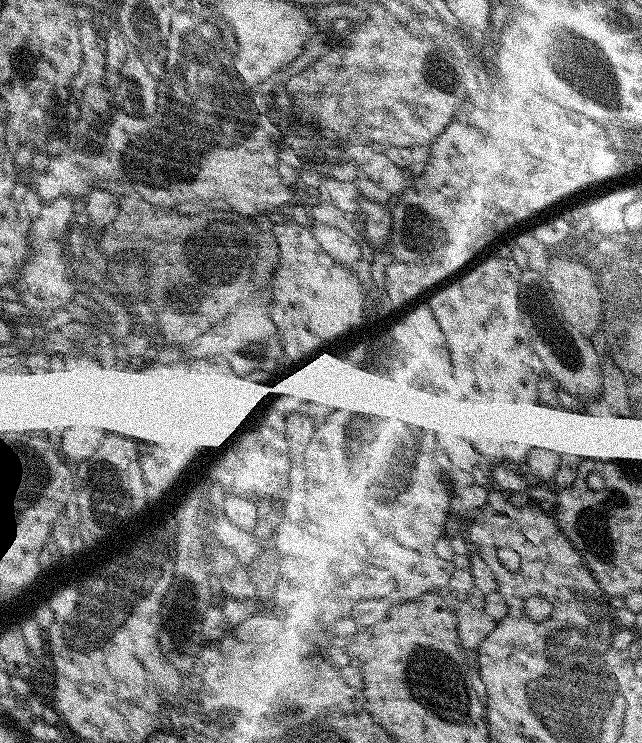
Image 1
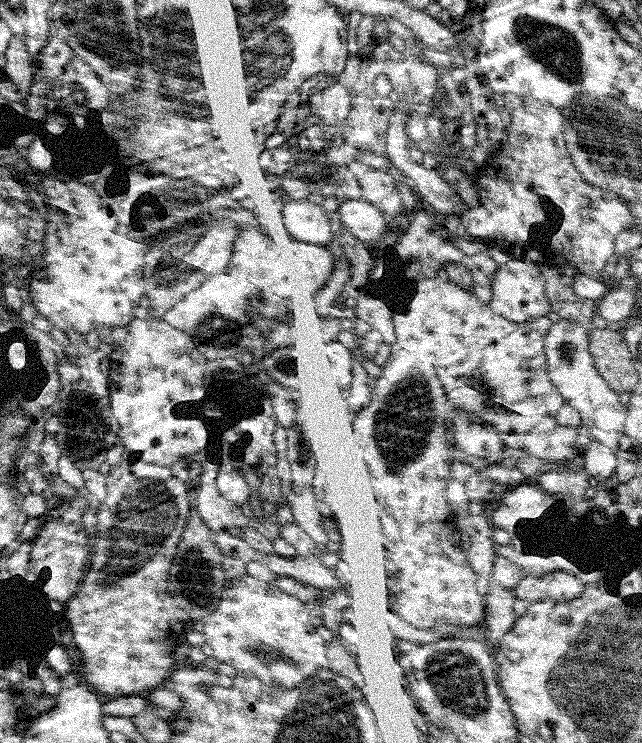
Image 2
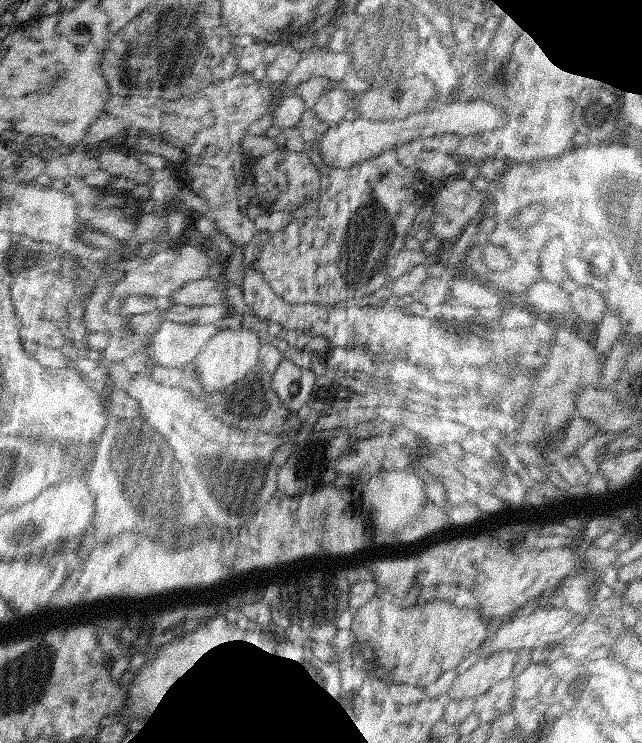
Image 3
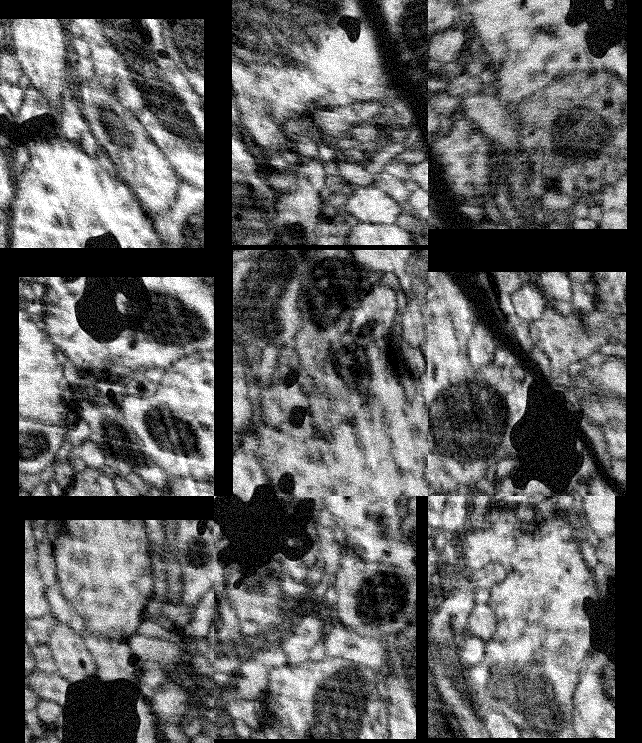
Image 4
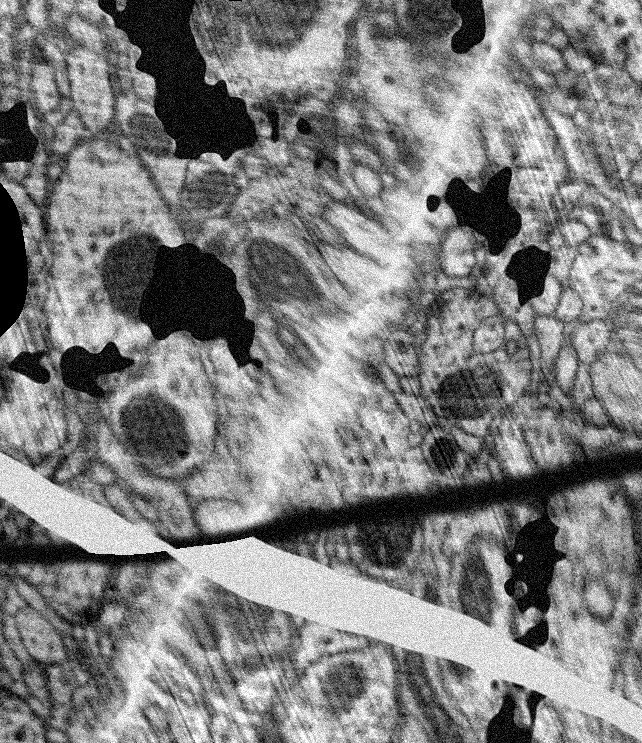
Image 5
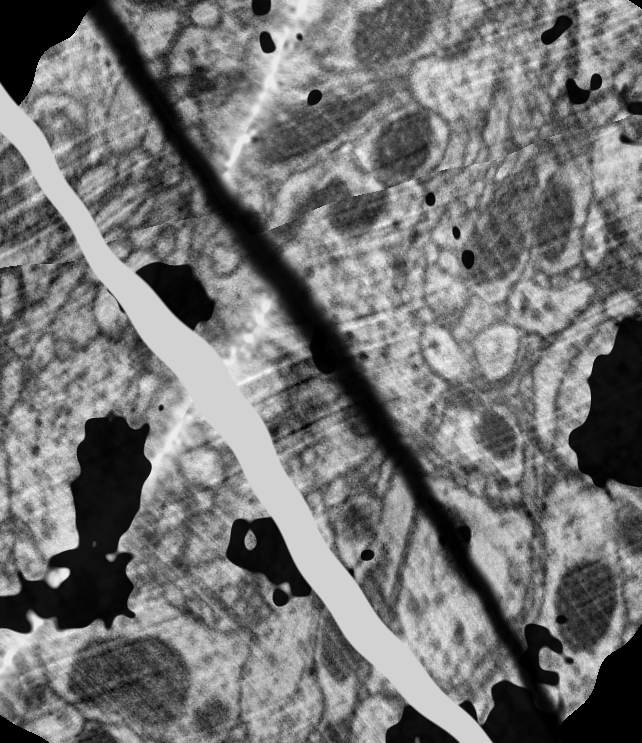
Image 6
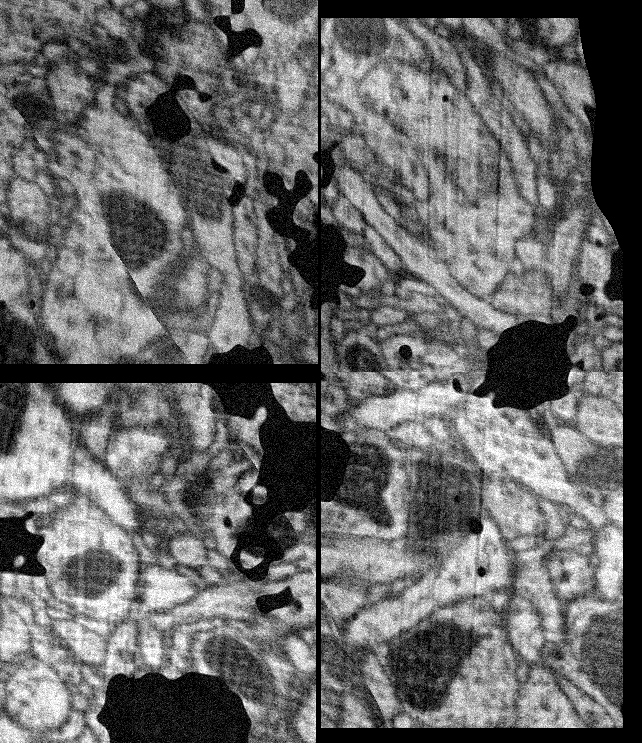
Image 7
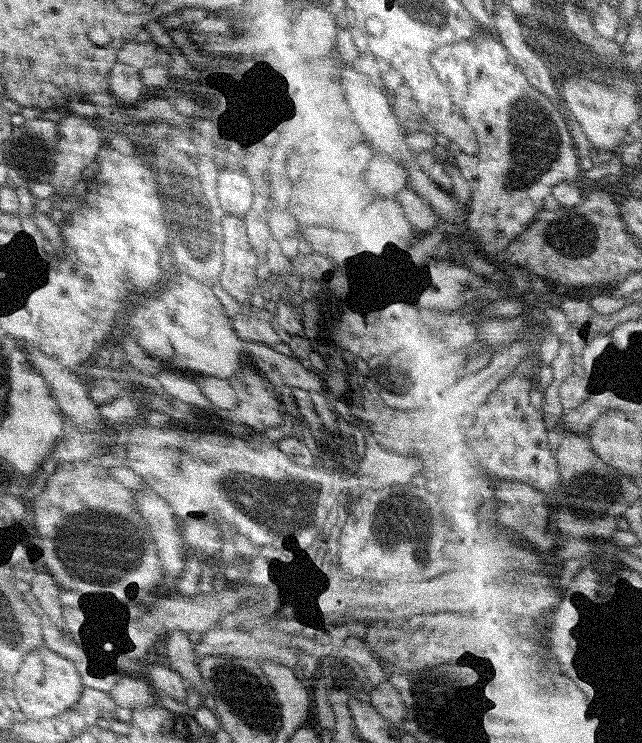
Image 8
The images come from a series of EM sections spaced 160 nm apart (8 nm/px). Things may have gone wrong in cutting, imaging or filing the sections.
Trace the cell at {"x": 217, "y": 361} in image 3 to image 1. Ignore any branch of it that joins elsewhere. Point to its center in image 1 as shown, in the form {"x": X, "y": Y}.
{"x": 315, "y": 301}

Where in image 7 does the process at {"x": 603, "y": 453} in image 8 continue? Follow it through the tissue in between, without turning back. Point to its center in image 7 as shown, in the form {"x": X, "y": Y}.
{"x": 600, "y": 420}

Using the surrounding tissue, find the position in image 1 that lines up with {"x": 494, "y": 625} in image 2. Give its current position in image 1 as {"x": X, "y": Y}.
{"x": 472, "y": 632}

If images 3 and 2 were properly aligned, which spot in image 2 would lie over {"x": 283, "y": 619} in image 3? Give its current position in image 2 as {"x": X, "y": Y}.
{"x": 65, "y": 406}

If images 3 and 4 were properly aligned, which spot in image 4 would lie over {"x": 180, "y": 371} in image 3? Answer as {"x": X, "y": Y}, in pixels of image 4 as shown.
{"x": 337, "y": 222}

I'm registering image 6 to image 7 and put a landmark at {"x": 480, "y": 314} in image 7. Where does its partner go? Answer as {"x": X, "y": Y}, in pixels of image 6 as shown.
{"x": 120, "y": 337}

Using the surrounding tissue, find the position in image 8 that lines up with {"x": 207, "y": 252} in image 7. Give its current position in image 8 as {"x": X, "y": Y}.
{"x": 202, "y": 299}

